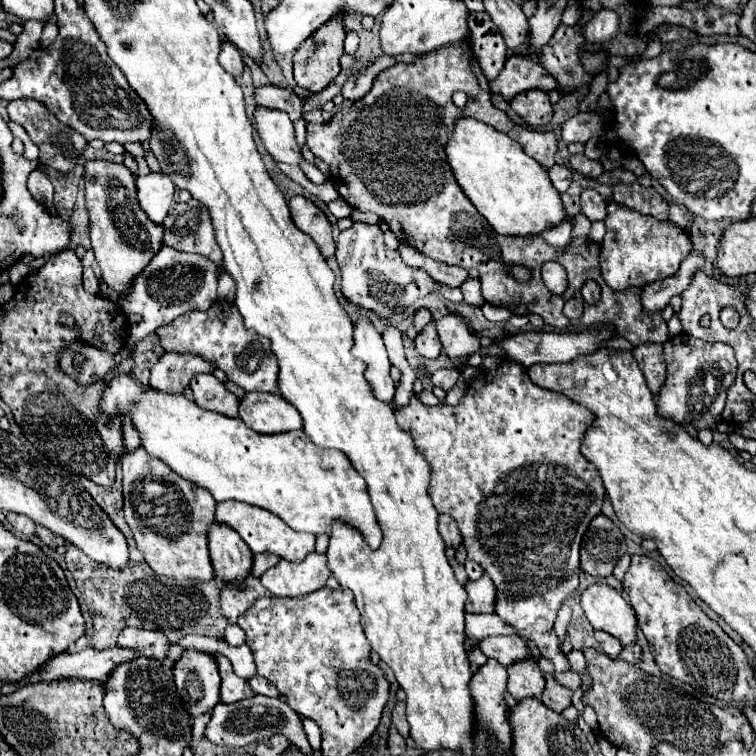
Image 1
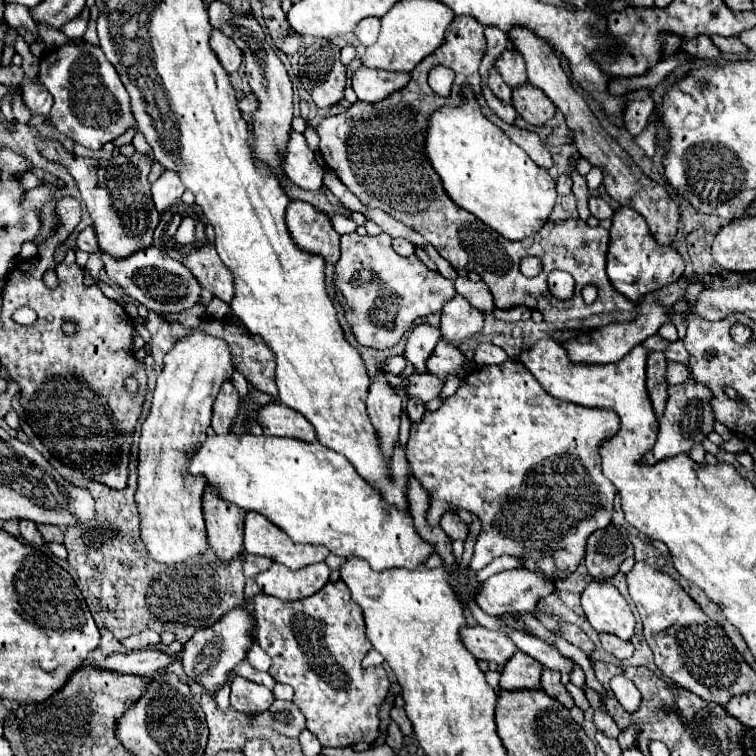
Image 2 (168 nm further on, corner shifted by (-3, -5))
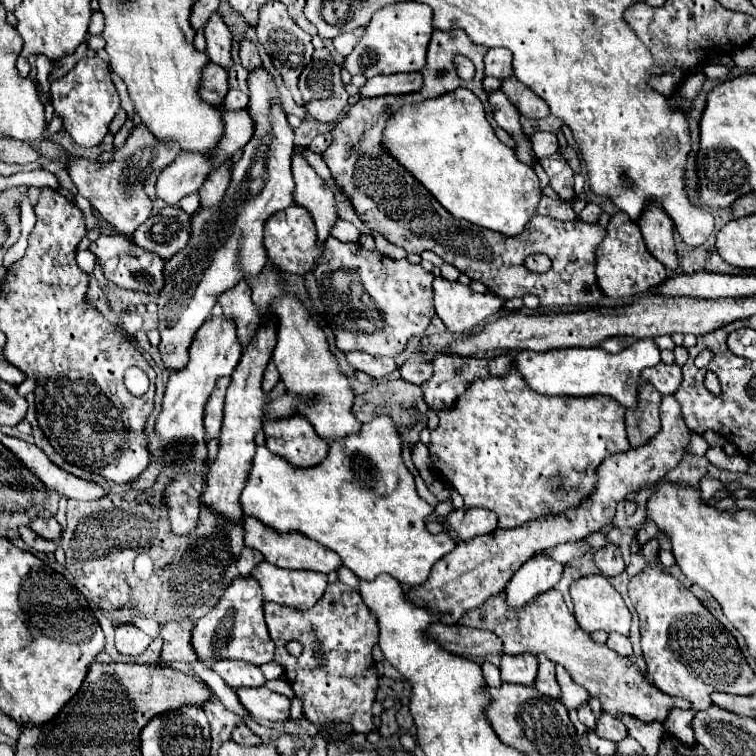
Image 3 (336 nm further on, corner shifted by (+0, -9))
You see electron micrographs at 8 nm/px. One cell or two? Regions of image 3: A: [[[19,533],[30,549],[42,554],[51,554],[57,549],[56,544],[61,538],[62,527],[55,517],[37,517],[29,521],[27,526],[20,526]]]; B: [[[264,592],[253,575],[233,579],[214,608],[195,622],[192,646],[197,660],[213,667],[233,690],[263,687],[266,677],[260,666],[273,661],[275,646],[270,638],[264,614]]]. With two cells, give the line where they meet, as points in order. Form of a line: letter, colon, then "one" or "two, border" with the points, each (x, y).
A: two, border (27, 525), (44, 539), (56, 540)
B: two, border (212, 666), (218, 659), (251, 661), (259, 666)

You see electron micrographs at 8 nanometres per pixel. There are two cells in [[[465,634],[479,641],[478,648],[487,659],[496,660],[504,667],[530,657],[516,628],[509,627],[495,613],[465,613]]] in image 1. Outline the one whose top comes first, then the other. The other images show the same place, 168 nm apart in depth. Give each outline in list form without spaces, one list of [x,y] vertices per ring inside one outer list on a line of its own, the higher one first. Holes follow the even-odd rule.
[[[465,613],[465,634],[478,641],[493,635],[519,635],[495,613]]]
[[[493,635],[479,640],[478,648],[487,659],[496,660],[504,667],[530,657],[526,642],[520,635]]]

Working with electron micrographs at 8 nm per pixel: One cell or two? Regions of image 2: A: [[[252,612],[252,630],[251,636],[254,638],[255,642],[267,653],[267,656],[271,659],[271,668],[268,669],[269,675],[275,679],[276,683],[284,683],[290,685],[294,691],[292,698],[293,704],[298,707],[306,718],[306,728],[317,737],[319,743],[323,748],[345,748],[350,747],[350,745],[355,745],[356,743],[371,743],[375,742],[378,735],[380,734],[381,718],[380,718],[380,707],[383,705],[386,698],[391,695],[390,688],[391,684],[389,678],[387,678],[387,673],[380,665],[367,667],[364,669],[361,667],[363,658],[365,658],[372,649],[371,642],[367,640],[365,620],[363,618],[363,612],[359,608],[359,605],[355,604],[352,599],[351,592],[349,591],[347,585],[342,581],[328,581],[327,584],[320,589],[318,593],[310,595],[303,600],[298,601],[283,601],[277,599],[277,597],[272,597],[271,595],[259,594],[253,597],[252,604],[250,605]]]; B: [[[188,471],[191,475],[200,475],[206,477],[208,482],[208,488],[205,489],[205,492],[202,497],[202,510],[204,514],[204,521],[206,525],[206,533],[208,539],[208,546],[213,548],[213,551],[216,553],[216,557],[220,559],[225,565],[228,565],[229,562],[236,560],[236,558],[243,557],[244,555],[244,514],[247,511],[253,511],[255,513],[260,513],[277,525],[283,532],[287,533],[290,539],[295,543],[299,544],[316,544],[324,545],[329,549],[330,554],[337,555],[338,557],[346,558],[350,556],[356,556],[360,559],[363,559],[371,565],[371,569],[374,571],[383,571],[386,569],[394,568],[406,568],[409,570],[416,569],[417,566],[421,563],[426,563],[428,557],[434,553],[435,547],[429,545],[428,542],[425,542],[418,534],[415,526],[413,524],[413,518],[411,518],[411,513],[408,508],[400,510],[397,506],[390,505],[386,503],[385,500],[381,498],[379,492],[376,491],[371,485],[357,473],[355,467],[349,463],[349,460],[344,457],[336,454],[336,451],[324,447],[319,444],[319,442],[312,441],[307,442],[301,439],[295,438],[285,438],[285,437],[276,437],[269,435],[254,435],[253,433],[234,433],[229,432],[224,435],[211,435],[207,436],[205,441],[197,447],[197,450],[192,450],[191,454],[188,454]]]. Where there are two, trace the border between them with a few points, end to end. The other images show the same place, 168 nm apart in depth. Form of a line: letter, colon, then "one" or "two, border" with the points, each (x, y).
A: one
B: two, border (208, 488), (222, 500), (239, 506), (245, 512)

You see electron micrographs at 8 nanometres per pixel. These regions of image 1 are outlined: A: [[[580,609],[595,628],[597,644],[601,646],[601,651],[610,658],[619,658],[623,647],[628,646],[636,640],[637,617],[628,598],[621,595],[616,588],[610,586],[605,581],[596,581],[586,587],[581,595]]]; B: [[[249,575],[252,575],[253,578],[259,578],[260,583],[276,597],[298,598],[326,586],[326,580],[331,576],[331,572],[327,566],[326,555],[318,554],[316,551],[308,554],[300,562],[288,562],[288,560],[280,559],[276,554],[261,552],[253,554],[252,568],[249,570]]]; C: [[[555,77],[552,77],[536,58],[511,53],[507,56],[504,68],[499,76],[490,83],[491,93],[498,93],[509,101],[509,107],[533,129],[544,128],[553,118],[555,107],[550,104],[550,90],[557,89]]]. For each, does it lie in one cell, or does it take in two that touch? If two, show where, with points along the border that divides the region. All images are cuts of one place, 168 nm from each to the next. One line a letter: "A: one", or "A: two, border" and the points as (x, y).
A: two, border (595, 630), (601, 629), (613, 635), (623, 646)
B: two, border (281, 559), (278, 563), (266, 569), (259, 577)
C: two, border (548, 92), (534, 87), (520, 91), (509, 101)

